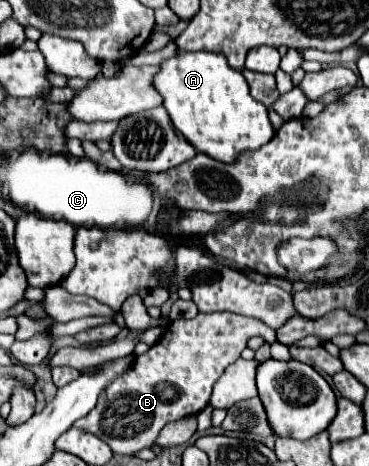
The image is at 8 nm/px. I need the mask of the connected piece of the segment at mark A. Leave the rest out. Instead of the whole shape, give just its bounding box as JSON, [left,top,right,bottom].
[154,49,276,163]

